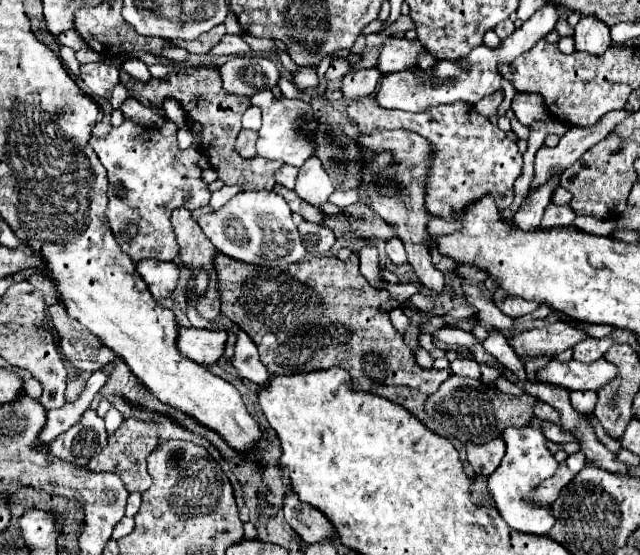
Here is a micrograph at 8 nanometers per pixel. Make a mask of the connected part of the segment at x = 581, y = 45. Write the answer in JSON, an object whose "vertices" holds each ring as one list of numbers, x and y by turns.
{"vertices":[[582,17,574,29,574,47,576,51,590,53,590,55,602,55,610,47,610,29,598,21]]}

